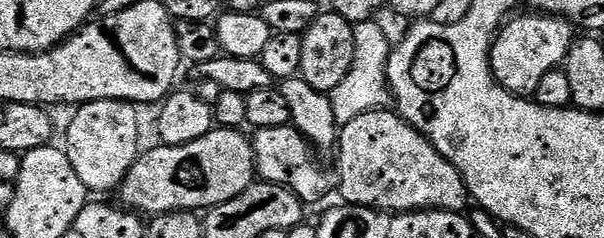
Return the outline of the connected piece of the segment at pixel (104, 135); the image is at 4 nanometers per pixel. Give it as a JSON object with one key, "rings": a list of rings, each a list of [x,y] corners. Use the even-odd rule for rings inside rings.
{"rings":[[[100,99],[80,104],[76,111],[78,112],[67,127],[63,150],[88,192],[114,192],[120,188],[131,165],[141,154],[138,113],[140,110],[122,99]]]}

